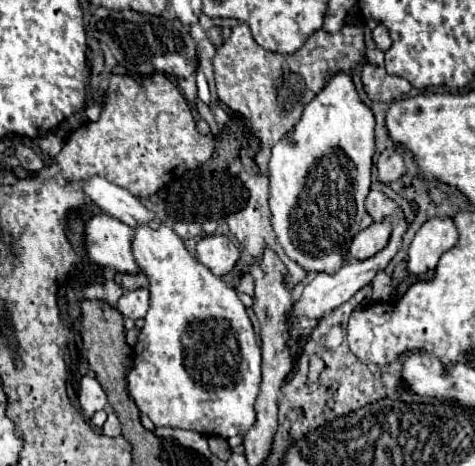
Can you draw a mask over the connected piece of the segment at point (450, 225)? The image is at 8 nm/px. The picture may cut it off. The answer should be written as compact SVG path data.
M429 218L417 230L409 246L409 270L413 274L425 274L433 270L447 250L451 250L459 240L453 218Z

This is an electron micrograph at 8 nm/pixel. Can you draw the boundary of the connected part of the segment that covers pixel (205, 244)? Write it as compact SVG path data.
M205 236L195 244L195 258L207 266L215 276L223 276L239 260L237 246L229 240L229 236Z

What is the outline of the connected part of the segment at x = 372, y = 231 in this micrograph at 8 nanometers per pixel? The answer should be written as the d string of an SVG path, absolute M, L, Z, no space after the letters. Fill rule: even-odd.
M385 218L381 222L373 222L369 228L361 230L351 246L349 246L349 252L347 252L347 260L349 258L359 258L359 260L365 260L373 254L377 254L379 250L383 250L389 242L389 236L391 236L391 230L393 230L393 224Z

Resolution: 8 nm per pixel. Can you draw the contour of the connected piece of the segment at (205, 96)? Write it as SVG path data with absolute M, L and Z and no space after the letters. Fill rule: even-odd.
M197 70L197 88L199 88L199 100L203 104L209 104L209 86L207 86L205 74L201 70Z

